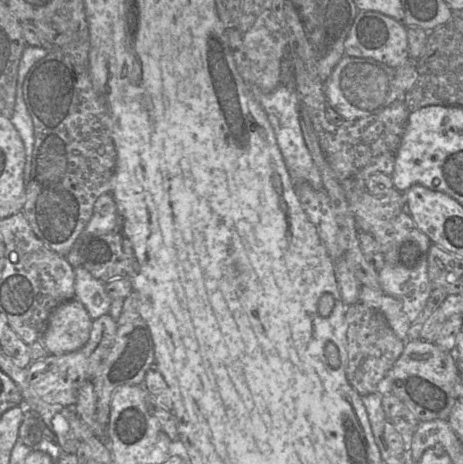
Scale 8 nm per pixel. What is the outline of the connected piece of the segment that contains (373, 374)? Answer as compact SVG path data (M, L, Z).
M357 302L348 305L345 313L347 324L346 377L360 396L370 393L391 393L390 369L403 352L405 341L396 337L386 318L378 310Z

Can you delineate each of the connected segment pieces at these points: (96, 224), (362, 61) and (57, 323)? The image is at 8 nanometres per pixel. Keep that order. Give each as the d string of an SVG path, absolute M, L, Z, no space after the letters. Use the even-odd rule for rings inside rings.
M109 191L99 196L96 200L92 217L72 248L69 258L70 265L73 268L82 267L79 249L86 237L93 234L119 232L119 230L120 218L117 205L112 193Z
M343 56L324 82L324 93L328 106L344 120L358 119L382 111L391 103L403 100L406 93L395 86L395 71L396 68L372 58Z
M75 298L60 304L51 313L44 332L36 341L52 355L70 353L82 348L89 339L92 320L84 306Z

